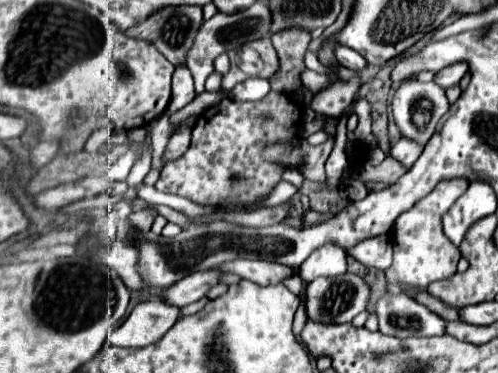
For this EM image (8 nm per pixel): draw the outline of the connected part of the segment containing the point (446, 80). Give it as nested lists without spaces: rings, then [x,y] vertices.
[[[458,62],[458,64],[454,64],[454,66],[446,66],[444,70],[440,70],[440,72],[436,74],[434,82],[436,82],[436,84],[440,84],[440,86],[446,90],[446,88],[450,88],[450,86],[458,84],[458,82],[460,82],[460,78],[466,74],[466,70],[468,70],[466,62]]]

